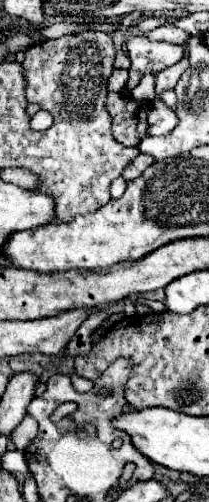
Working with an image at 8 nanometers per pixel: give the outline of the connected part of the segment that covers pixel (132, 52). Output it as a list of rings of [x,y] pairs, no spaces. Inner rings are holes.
[[[132,36],[126,40],[128,56],[132,60],[126,89],[138,86],[144,74],[156,76],[160,70],[180,62],[184,58],[184,46],[174,46],[168,42],[152,42],[146,36]]]

